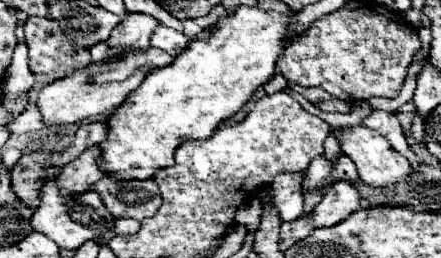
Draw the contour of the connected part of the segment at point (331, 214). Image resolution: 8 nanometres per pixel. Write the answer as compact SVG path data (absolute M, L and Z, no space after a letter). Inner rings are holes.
M334 181L312 211L312 223L314 227L330 227L356 209L360 209L360 193L356 193L356 185L350 181Z

